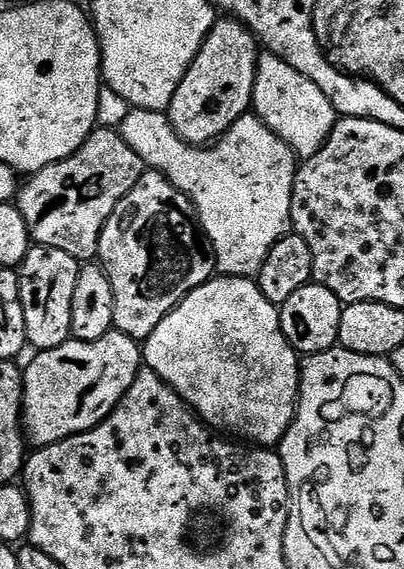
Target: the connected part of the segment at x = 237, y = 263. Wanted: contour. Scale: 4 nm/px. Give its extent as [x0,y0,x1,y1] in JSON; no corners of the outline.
[117,108,295,279]

